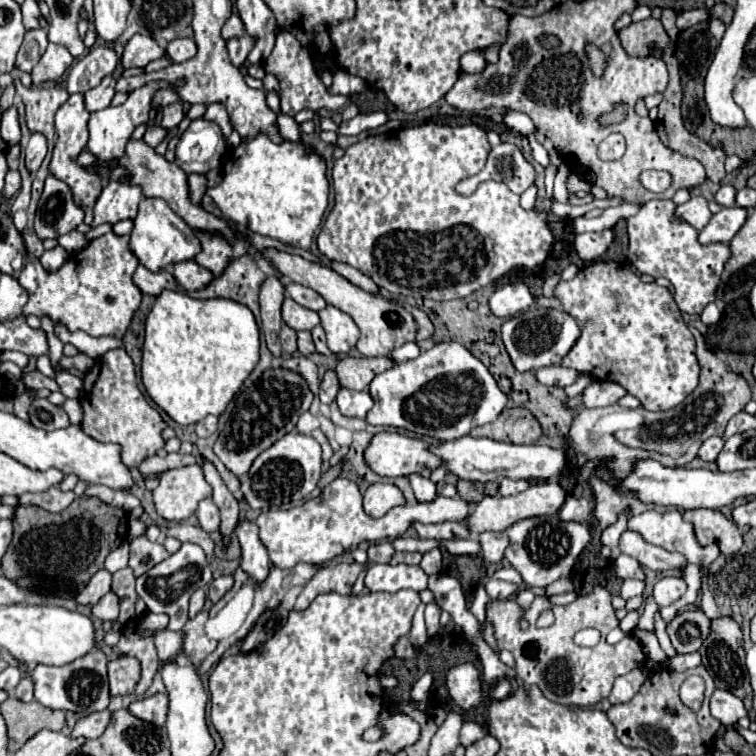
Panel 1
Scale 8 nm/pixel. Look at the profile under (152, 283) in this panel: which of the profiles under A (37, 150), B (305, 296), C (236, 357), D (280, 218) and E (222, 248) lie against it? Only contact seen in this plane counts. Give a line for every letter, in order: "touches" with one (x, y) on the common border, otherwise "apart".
A: apart
B: apart
C: touches (167, 289)
D: apart
E: apart

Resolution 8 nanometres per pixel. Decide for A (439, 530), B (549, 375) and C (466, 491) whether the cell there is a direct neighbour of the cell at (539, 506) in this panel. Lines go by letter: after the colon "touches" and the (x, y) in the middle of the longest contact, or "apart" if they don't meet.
A: touches (468, 528)
B: apart
C: touches (479, 501)

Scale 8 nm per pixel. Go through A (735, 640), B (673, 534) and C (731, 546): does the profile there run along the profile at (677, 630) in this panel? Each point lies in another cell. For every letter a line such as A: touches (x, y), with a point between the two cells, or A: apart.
A: touches (706, 635)
B: touches (705, 614)
C: apart

